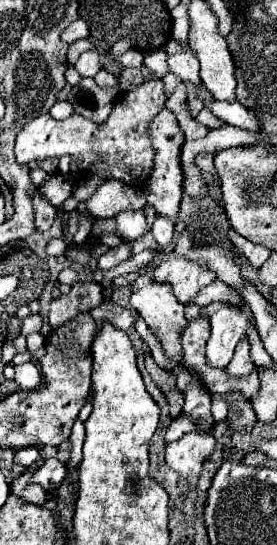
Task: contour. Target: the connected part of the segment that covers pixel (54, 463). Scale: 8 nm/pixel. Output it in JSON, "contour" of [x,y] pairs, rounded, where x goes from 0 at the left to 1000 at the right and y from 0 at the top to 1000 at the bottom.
{"contour":[[[191,837],[191,840],[162,844],[155,855],[134,859],[134,866],[126,866],[126,873],[119,873],[112,884],[119,884],[119,888],[148,888],[170,903],[184,903],[184,899],[199,899],[199,895],[227,884],[235,870],[242,870],[235,851],[213,848],[213,844]]]}

